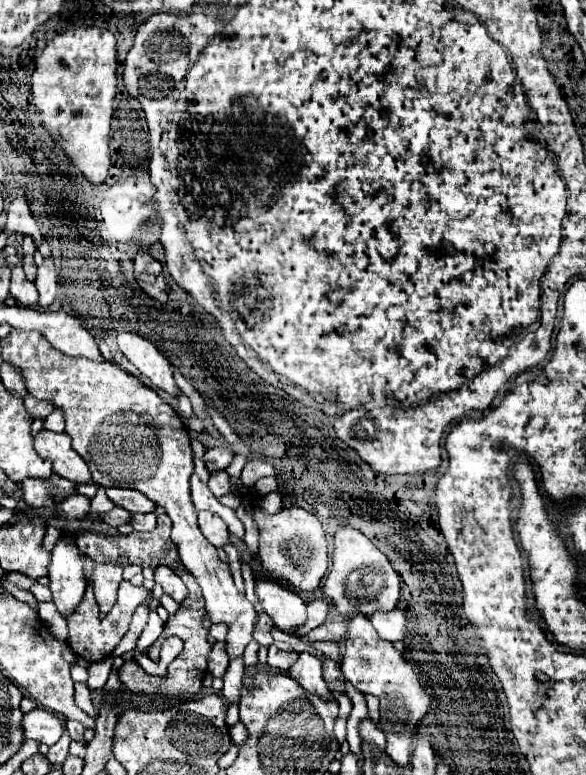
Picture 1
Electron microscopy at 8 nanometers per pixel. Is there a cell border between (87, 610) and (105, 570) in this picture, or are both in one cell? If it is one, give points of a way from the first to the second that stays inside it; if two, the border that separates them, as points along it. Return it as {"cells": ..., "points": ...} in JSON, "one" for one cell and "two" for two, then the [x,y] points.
{"cells":"two","points":[[89,580],[93,583],[93,592],[95,600],[98,602],[99,616],[101,618],[106,617],[116,604],[119,584],[123,580]]}

